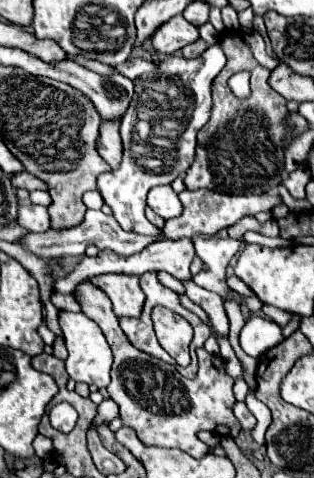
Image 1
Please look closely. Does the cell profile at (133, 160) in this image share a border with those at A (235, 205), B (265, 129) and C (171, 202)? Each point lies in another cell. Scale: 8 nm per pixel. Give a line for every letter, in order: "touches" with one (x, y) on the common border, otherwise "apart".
A: touches (163, 233)
B: touches (211, 105)
C: touches (151, 189)

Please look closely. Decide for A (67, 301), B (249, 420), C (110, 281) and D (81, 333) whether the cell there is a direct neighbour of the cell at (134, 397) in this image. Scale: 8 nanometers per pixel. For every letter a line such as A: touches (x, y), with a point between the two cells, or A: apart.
A: touches (78, 301)
B: touches (236, 416)
C: touches (106, 295)
D: touches (106, 341)

